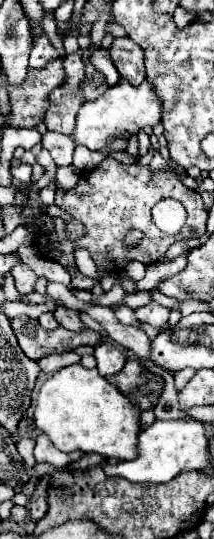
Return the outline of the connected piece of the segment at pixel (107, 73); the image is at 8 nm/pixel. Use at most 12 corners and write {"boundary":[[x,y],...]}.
{"boundary":[[95,50],[89,62],[107,78],[109,86],[119,82],[119,72],[109,50]]}

